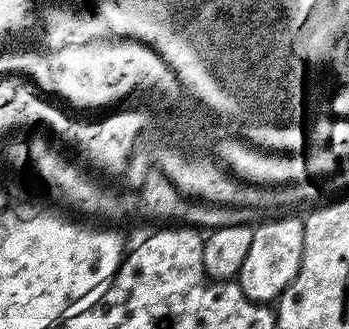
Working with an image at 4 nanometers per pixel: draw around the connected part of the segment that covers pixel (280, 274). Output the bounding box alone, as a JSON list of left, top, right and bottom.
[236,216,304,305]

